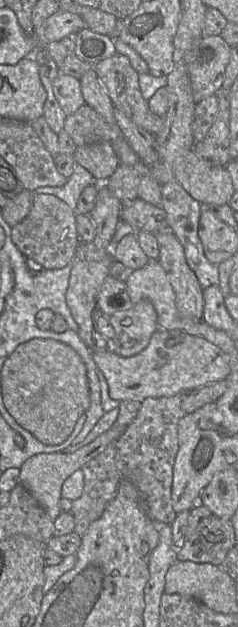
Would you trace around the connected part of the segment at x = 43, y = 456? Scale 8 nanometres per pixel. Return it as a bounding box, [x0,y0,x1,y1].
[19,427,126,522]

